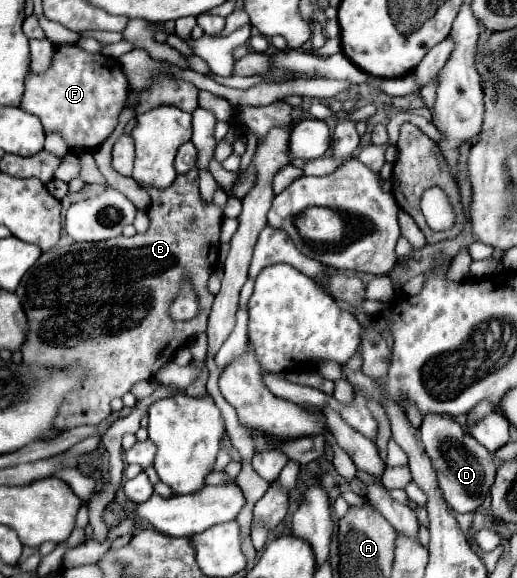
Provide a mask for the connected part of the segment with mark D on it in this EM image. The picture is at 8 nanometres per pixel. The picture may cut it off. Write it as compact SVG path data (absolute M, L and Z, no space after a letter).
M436 413L424 415L420 437L426 447L426 455L430 457L438 473L438 483L442 487L446 503L456 513L474 513L482 505L494 483L496 465L492 461L492 455L478 441L474 441L474 437L468 435L454 419Z

